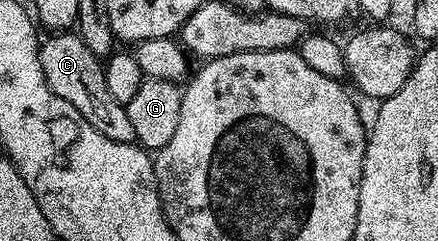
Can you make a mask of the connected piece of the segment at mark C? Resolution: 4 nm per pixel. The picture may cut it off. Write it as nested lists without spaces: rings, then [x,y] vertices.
[[[78,33],[48,34],[39,44],[39,60],[49,89],[57,97],[69,101],[69,105],[73,105],[73,109],[77,109],[77,113],[81,113],[81,117],[97,129],[97,133],[109,137],[109,141],[135,143],[133,124],[129,121],[126,106],[118,103],[109,93],[100,56],[93,54]]]

